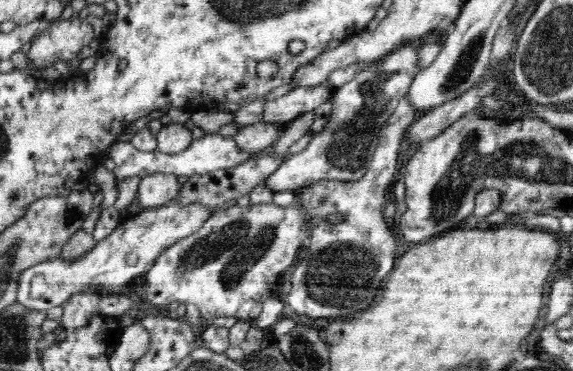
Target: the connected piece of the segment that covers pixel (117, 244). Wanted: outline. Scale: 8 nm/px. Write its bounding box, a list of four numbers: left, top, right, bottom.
[16,202,214,312]

